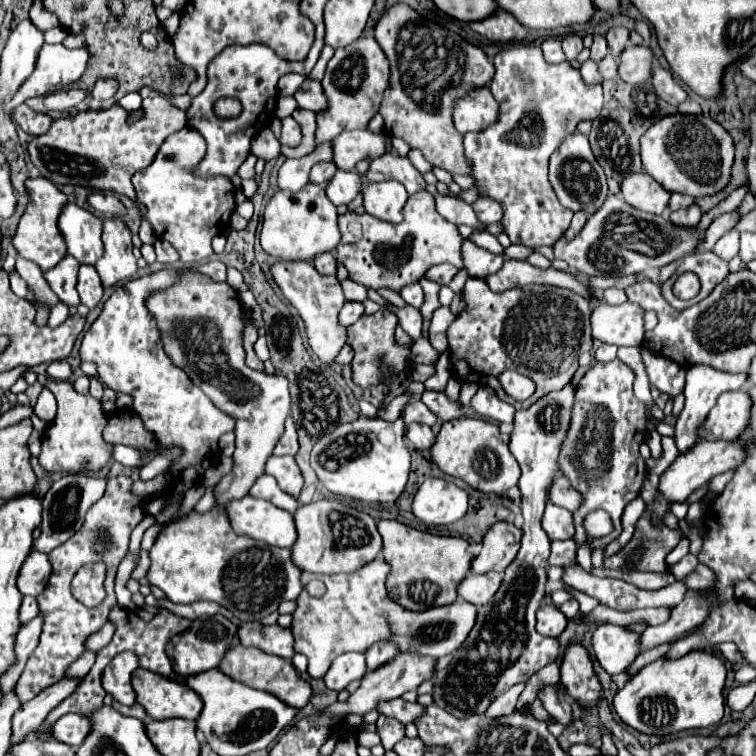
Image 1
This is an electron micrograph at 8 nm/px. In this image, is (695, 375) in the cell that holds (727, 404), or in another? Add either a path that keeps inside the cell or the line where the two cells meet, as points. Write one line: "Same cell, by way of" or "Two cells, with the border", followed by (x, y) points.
Two cells, with the border (699, 440), (699, 427), (705, 422), (710, 410), (713, 410), (717, 399), (724, 392), (733, 392), (748, 386)

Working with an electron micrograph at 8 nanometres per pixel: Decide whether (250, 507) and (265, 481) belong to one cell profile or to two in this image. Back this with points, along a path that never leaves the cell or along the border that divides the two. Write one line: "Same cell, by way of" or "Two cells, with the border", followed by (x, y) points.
Two cells, with the border (249, 493), (254, 498), (268, 500), (274, 506), (293, 513)

